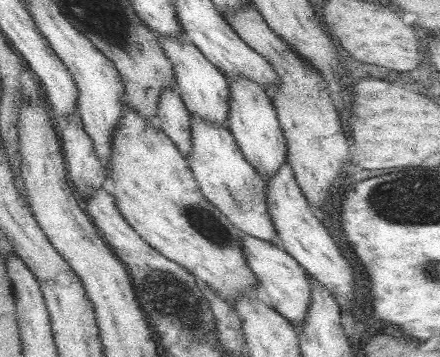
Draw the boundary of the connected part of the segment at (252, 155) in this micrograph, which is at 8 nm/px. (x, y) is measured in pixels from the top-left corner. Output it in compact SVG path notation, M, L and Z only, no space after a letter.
M237 77L228 80L228 112L225 125L230 130L239 152L267 182L277 167L286 163L285 139L272 101L257 83L245 77Z

